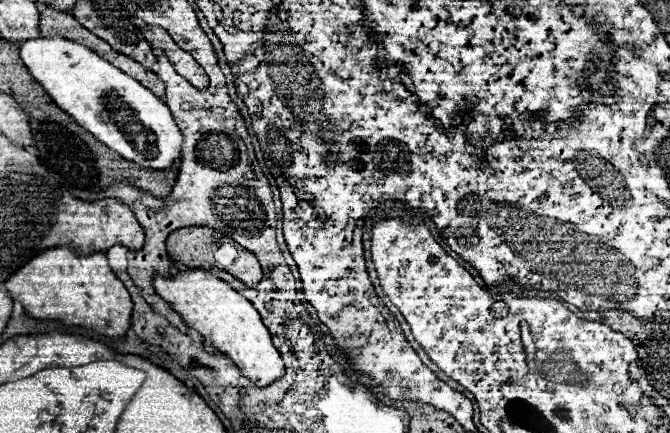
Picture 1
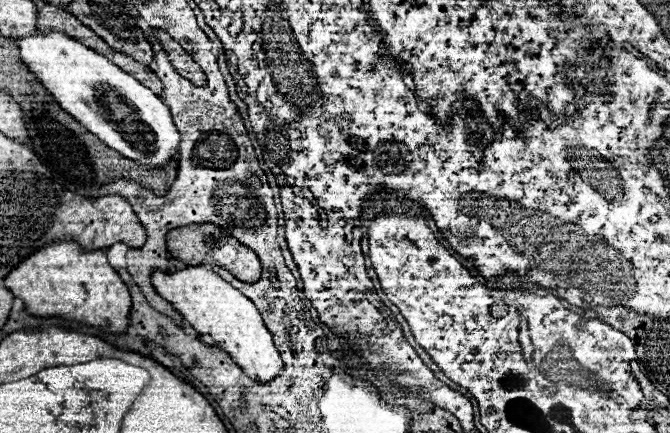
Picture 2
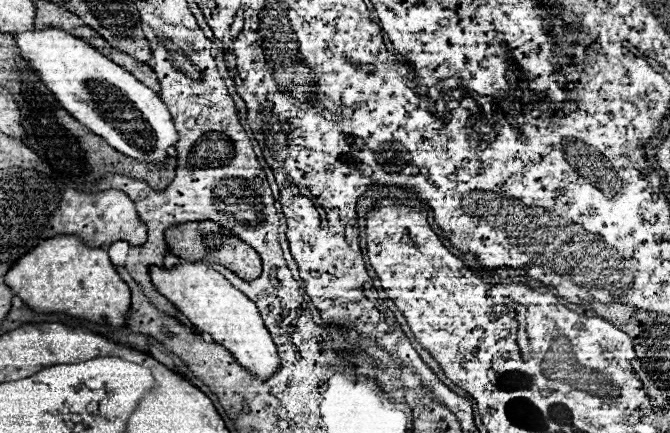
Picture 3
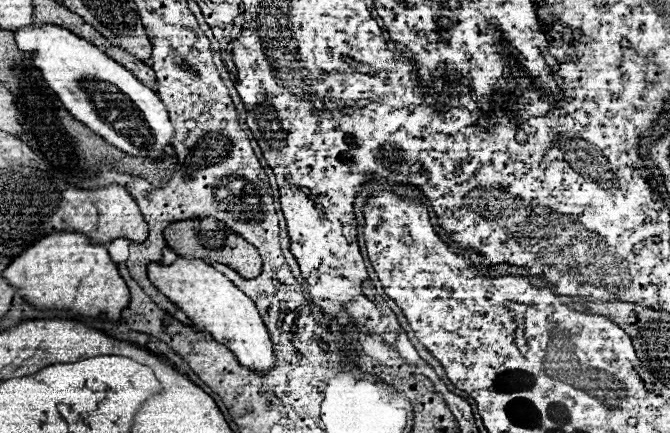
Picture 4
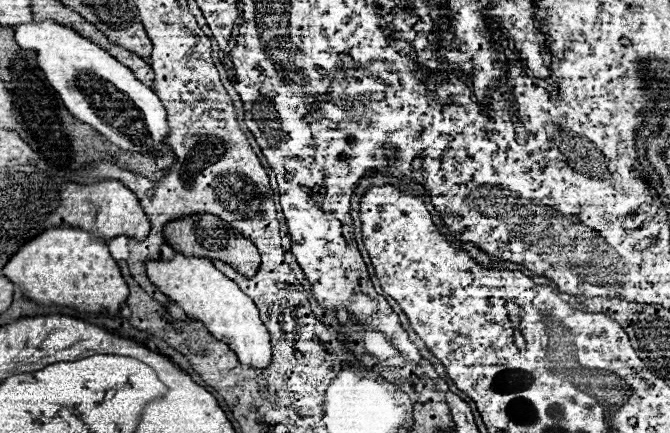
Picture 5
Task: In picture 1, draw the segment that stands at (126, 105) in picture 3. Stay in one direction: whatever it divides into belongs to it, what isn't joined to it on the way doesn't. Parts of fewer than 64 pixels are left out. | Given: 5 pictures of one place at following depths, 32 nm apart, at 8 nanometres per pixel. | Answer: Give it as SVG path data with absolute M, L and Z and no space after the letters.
M40 36L24 40L20 44L20 56L52 100L122 158L156 170L170 168L180 158L182 134L168 106L96 52L62 36Z

